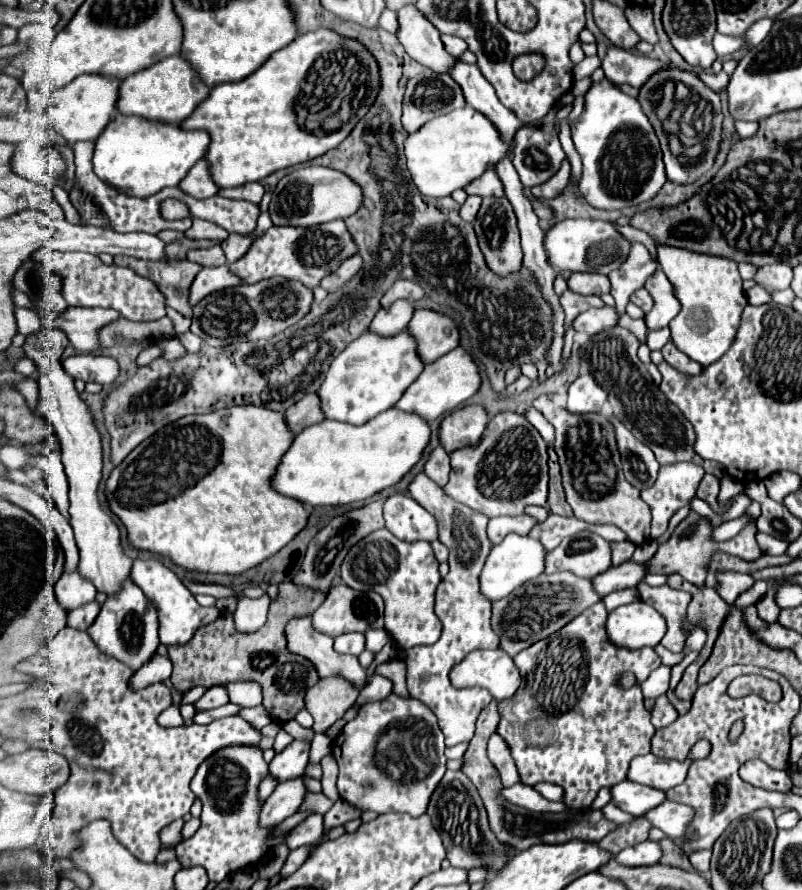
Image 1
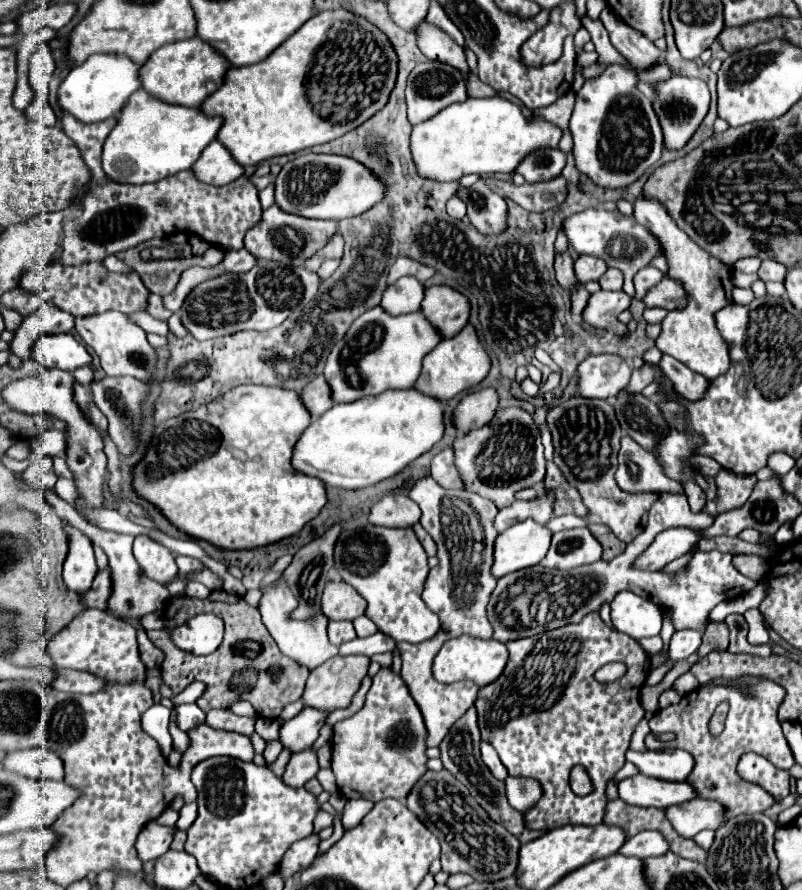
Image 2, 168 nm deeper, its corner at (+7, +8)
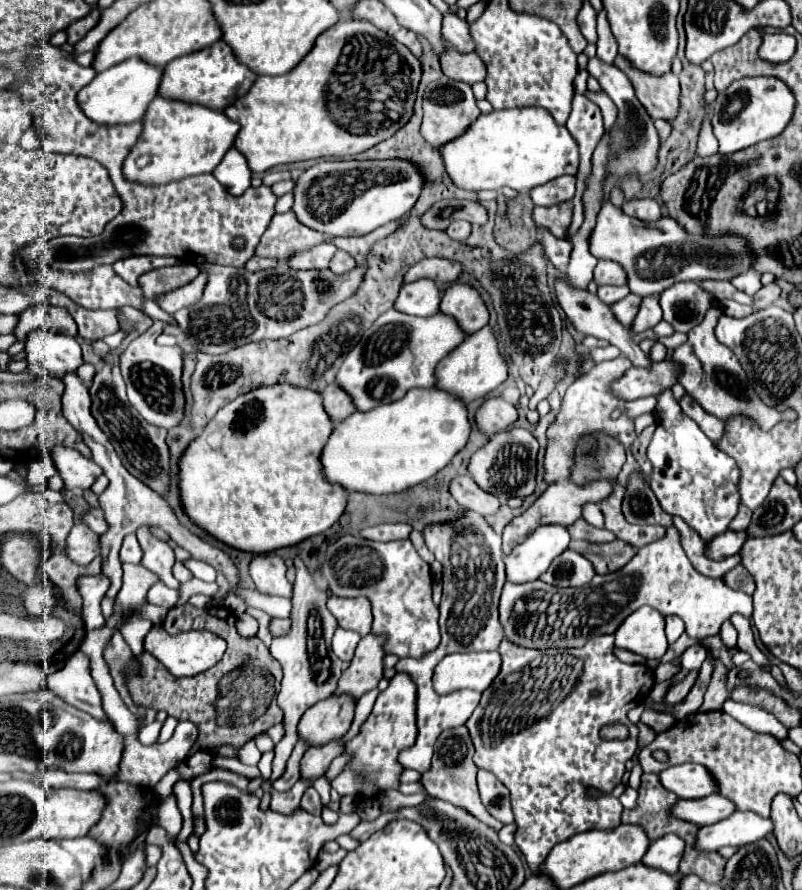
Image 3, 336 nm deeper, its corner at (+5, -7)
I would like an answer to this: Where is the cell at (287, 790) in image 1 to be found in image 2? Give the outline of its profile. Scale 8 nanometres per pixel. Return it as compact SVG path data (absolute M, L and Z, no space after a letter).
M308 748L308 750L298 752L290 758L282 780L290 788L302 788L310 778L316 776L318 768L320 766L318 766L318 760L316 760L316 752L312 748Z

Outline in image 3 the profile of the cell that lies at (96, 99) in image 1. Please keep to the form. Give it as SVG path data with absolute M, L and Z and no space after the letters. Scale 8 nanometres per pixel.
M126 59L126 63L118 63L102 73L98 73L90 85L86 85L78 93L78 103L84 115L96 123L120 125L132 123L144 117L150 101L158 93L158 85L162 79L162 69L152 67L150 63L142 63L142 59Z

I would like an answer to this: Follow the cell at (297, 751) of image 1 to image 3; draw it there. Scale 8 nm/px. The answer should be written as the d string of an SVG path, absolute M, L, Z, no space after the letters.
M344 693L342 695L330 695L328 699L314 703L298 723L300 739L306 739L310 745L322 745L322 743L328 743L332 739L340 739L342 735L346 735L346 731L352 725L354 709L356 709L356 699L352 695L344 695Z

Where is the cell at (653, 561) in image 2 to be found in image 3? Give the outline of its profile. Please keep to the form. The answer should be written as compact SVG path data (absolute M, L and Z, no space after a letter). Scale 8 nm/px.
M726 531L714 537L712 543L706 545L704 553L708 559L716 559L716 561L726 559L730 555L736 555L742 549L742 545L746 543L746 537L748 537L746 531Z

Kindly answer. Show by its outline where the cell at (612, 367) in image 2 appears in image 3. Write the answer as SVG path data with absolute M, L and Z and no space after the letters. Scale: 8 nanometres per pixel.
M658 361L652 363L650 369L632 367L622 379L612 385L612 391L620 397L620 401L632 401L648 395L656 397L658 391L666 391L666 387L672 389L672 385L678 383L678 371L680 365L674 361Z

